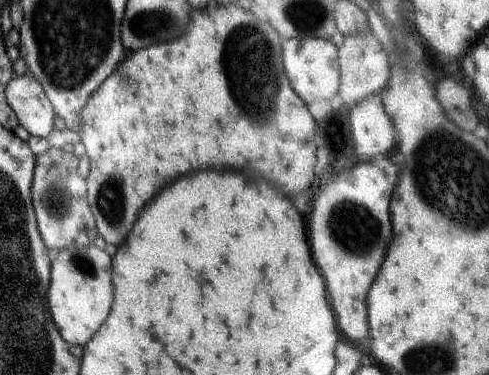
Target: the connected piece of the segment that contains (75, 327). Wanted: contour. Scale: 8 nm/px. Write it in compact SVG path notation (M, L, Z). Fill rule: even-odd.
M94 243L81 247L81 245L71 245L67 249L52 253L50 267L50 282L47 292L47 305L51 317L61 337L74 346L85 347L97 330L107 319L109 307L113 303L113 289L111 289L111 257L99 249Z

